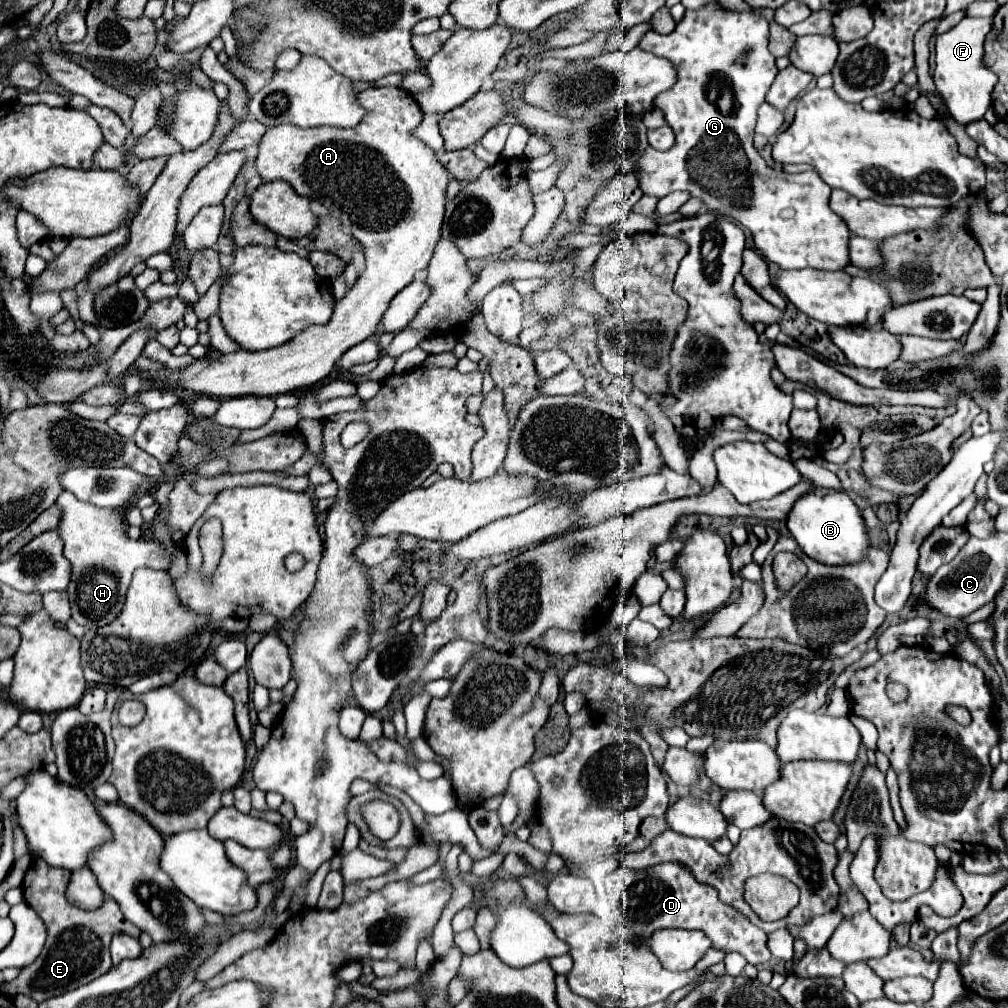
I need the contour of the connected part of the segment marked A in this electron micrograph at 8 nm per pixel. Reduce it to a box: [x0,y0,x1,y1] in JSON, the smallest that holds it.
[145,88,447,398]

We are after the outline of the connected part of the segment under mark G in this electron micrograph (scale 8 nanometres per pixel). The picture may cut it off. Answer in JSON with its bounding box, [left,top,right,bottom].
[635,2,849,270]

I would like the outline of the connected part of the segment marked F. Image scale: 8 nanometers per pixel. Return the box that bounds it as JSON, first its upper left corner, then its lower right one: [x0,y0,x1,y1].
[933,16,997,126]

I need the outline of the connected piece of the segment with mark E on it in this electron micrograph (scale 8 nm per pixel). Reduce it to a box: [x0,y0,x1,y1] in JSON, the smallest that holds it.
[5,860,141,1002]

